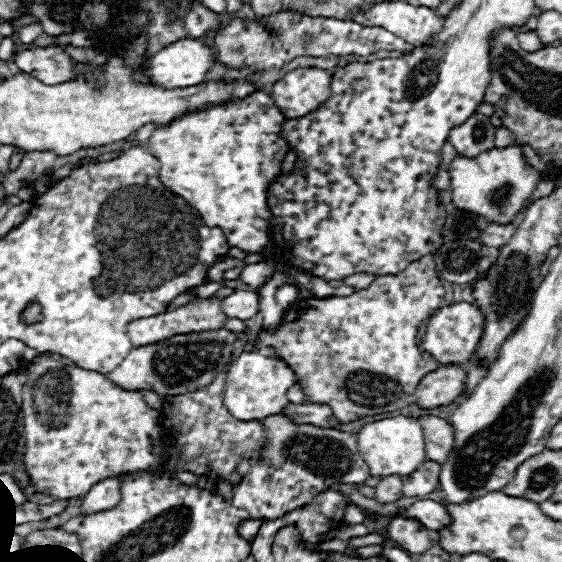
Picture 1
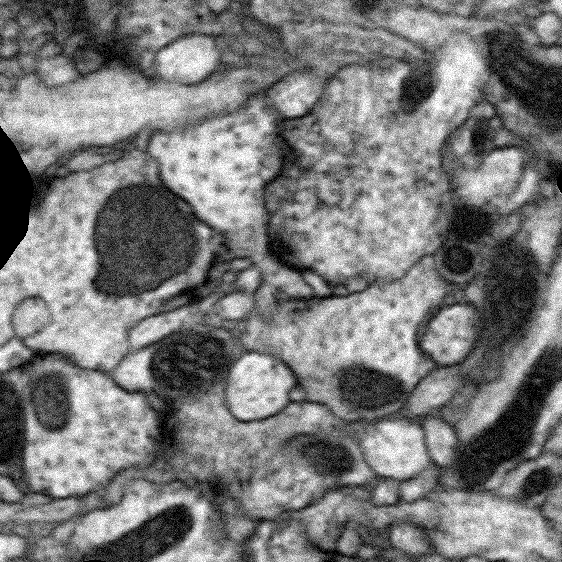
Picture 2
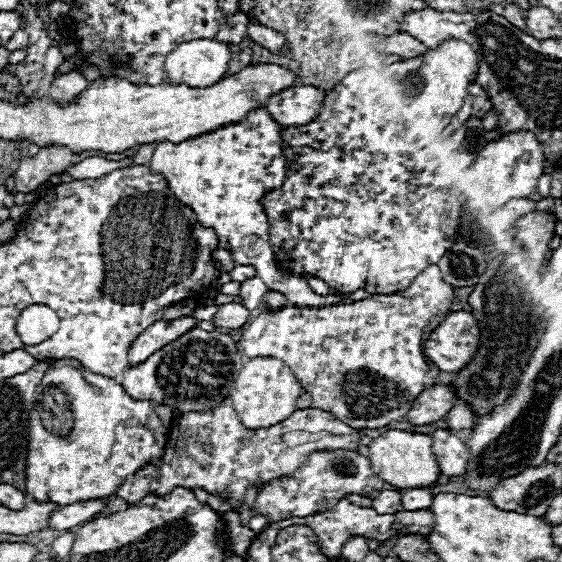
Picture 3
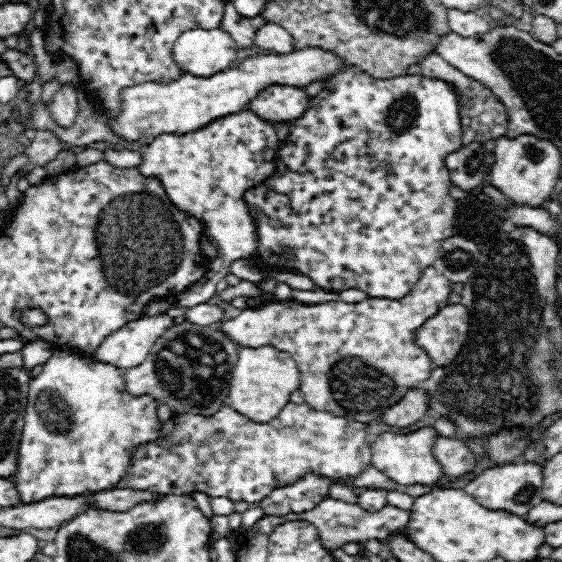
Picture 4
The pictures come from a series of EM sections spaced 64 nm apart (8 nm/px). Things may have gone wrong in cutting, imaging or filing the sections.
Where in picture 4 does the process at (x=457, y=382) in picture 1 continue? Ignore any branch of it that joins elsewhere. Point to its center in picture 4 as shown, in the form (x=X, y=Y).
(x=414, y=408)

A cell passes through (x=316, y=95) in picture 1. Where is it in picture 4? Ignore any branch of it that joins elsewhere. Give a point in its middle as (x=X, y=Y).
(x=279, y=103)

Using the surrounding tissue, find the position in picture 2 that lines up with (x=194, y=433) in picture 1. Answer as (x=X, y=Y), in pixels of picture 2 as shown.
(x=194, y=433)

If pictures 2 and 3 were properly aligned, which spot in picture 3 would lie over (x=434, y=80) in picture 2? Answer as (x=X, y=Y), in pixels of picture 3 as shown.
(x=428, y=73)

